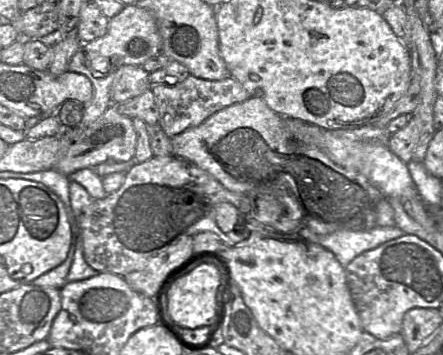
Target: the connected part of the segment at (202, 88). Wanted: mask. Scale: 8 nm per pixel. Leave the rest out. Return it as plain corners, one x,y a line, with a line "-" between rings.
192,76
173,86
153,85
152,93
159,111
158,126
168,137
200,125
214,113
246,101
250,95
233,77
211,81

